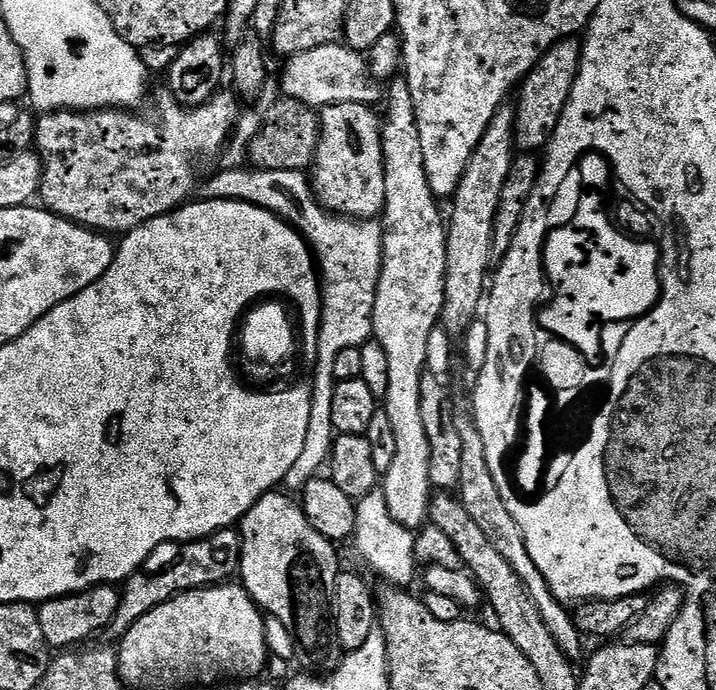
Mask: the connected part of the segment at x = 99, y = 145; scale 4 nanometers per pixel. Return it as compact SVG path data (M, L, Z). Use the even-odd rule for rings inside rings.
M164 90L160 96L160 120L148 120L145 124L140 124L140 120L136 117L137 113L132 110L117 110L114 108L106 108L95 112L78 112L75 110L65 110L62 112L50 112L41 115L36 121L36 138L34 141L35 151L40 157L40 161L44 164L44 177L40 183L39 199L42 201L43 207L47 211L56 213L57 216L63 216L64 219L72 221L73 224L83 224L86 228L99 230L104 234L113 234L112 232L120 232L119 234L127 234L134 231L138 226L142 226L146 222L150 222L159 216L165 216L167 212L173 212L193 199L194 193L198 188L198 179L196 180L196 167L204 164L207 160L212 160L224 147L228 144L228 139L232 136L232 127L240 120L240 104L231 91L217 91L216 95L204 104L200 104L197 108L185 108L179 104L171 91Z

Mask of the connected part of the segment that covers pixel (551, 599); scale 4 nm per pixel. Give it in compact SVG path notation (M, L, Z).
M457 419L458 434L461 435L463 446L459 497L466 506L467 513L484 531L486 538L490 538L493 546L502 553L502 558L506 558L506 562L510 562L510 566L514 566L514 574L518 574L518 578L522 578L526 590L530 590L530 598L534 598L534 602L542 614L542 622L546 622L546 630L550 630L550 634L554 634L554 642L558 642L558 646L562 646L562 650L567 654L569 660L580 662L584 656L584 644L580 641L583 640L582 633L578 630L573 613L567 612L564 609L567 607L552 593L545 569L534 566L534 558L530 558L530 550L526 546L522 526L518 526L510 505L504 501L497 473L491 472L489 469L488 451L485 450L482 434L478 432L475 419L467 419Z

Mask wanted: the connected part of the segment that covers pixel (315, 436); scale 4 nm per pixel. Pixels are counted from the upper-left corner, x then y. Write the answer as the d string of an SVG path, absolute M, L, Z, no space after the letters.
M255 166L244 168L228 168L225 172L216 172L208 181L201 183L198 196L201 200L237 200L258 206L267 212L273 212L288 224L291 224L305 240L314 253L318 265L318 275L322 285L322 309L320 311L320 335L315 339L316 344L316 377L310 380L312 389L312 405L310 406L310 426L306 426L306 442L302 446L302 454L298 462L290 466L290 474L286 474L284 484L287 491L292 494L299 493L311 479L319 477L320 467L329 463L332 454L332 442L338 433L331 418L334 407L334 390L337 380L334 378L334 358L342 354L342 350L363 348L369 340L373 339L372 319L374 318L374 302L380 281L380 271L384 261L384 226L376 218L356 219L350 216L341 216L329 212L312 187L312 181L304 172L294 170L262 170Z

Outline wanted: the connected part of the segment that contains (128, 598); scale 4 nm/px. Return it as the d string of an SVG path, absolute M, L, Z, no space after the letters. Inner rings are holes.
M235 527L224 528L205 536L203 540L190 540L183 545L184 553L180 560L176 560L165 572L156 572L153 576L147 576L147 571L141 570L128 577L120 593L120 605L118 614L110 622L106 630L106 636L112 642L119 640L150 610L170 602L174 596L180 596L183 592L198 590L199 588L212 588L215 584L223 584L231 581L240 571L242 553L240 551L240 533Z

